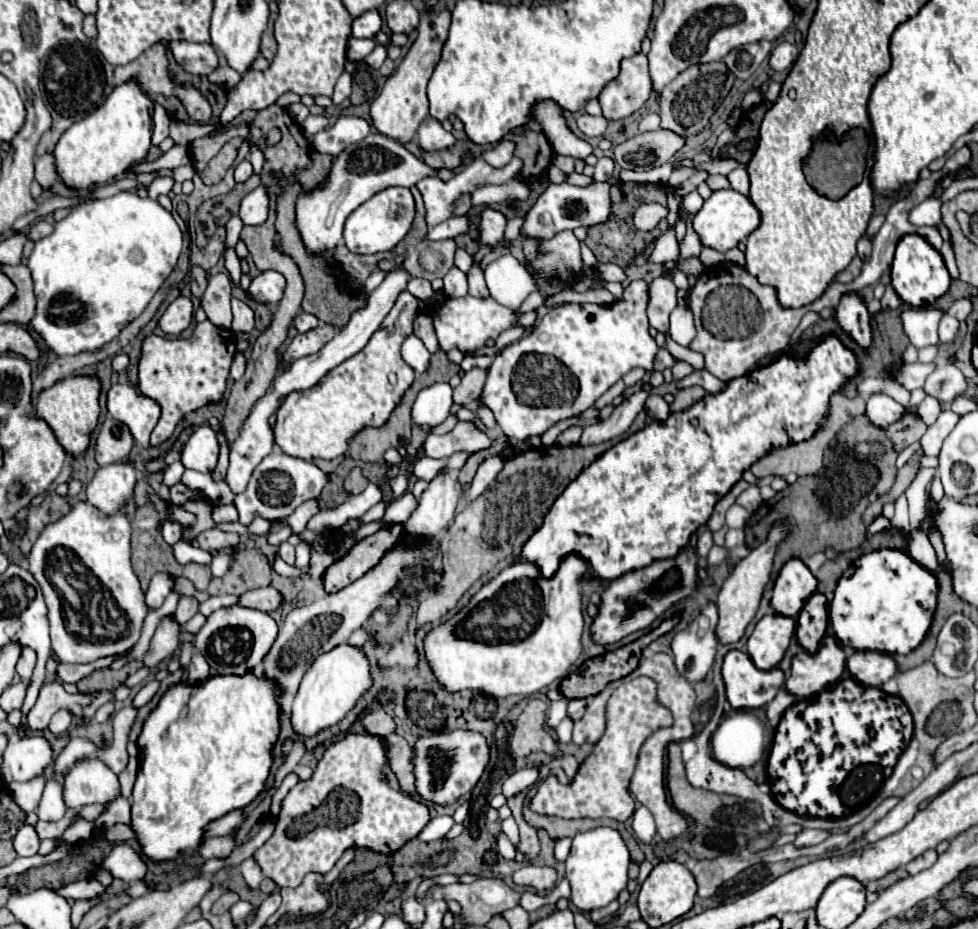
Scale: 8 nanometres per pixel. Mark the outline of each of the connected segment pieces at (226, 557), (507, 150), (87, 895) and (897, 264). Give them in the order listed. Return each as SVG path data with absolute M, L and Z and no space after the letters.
M227 547L227 549L217 551L217 555L211 561L211 575L213 577L223 577L229 571L229 565L231 565L231 559L233 559L233 549L235 547Z
M501 139L493 149L485 149L481 153L481 159L487 161L491 167L505 167L515 153L515 141Z
M83 879L83 881L75 881L69 885L63 885L59 889L53 889L55 893L59 893L65 899L91 899L103 893L103 885L97 879Z
M905 235L899 241L897 251L895 251L895 259L891 265L891 283L897 295L905 303L913 307L927 307L935 303L949 289L951 277L949 277L949 271L945 267L941 253L933 249L933 245L929 245L927 239L923 239L921 235Z

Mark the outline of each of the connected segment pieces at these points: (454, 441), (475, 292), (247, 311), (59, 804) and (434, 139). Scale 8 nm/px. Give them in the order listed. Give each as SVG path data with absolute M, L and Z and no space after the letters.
M459 421L447 435L429 435L425 441L425 455L433 459L449 457L457 451L481 451L491 445L491 439L475 421Z
M475 263L473 267L471 267L471 271L467 273L467 277L469 277L469 295L473 295L473 297L489 297L489 289L487 289L487 285L485 285L485 279L483 279L483 273L481 273L481 269L479 269L479 263Z
M231 299L231 311L233 311L233 323L231 323L231 329L235 333L251 333L253 331L253 325L255 325L255 313L253 309L239 301L239 299Z
M49 779L45 783L37 815L43 821L59 821L65 815L65 811L67 807L63 801L63 785L57 779Z
M425 117L419 125L417 141L425 151L433 151L451 147L455 143L455 137L443 129L441 121L437 121L435 117Z

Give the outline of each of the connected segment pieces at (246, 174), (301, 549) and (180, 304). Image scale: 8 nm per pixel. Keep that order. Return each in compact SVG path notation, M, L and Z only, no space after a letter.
M249 159L241 161L241 163L235 167L235 181L237 181L237 183L243 183L243 181L247 181L251 175L253 175L253 167L251 167Z
M299 543L297 545L297 557L295 557L295 567L303 569L309 563L309 545L307 543Z
M177 297L167 307L163 317L159 319L159 327L169 335L179 335L181 331L185 331L191 325L191 319L193 319L191 299L189 297Z

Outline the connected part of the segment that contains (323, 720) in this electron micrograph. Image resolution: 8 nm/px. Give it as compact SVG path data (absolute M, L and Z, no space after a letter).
M339 645L331 653L317 657L309 667L309 671L305 673L291 707L291 721L295 731L301 737L307 737L307 735L315 735L317 731L333 723L339 723L369 687L371 687L369 663L361 649Z

